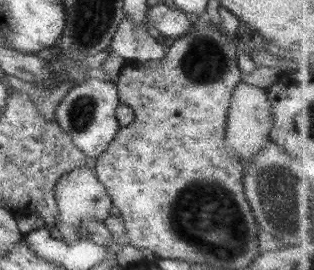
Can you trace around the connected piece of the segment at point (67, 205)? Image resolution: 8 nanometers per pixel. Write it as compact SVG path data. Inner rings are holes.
M81 166L59 176L53 186L57 207L56 220L73 226L84 226L88 220L99 222L109 217L111 200L98 181L94 170ZM80 224L80 225L79 225Z

